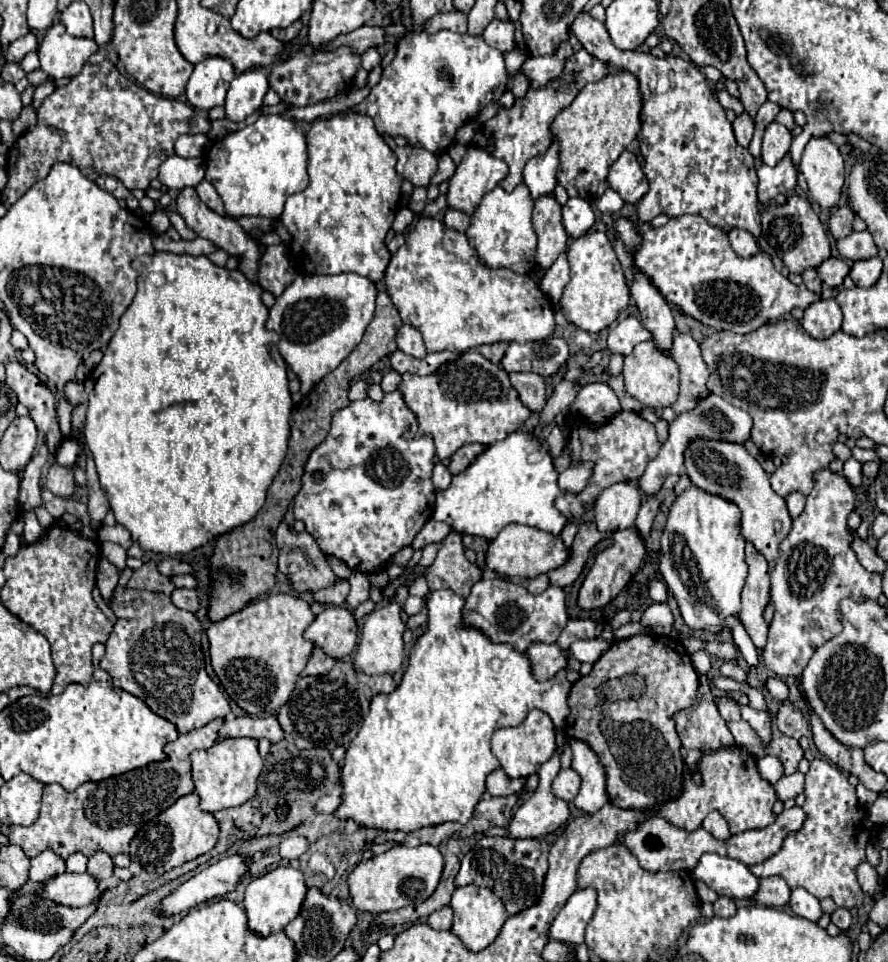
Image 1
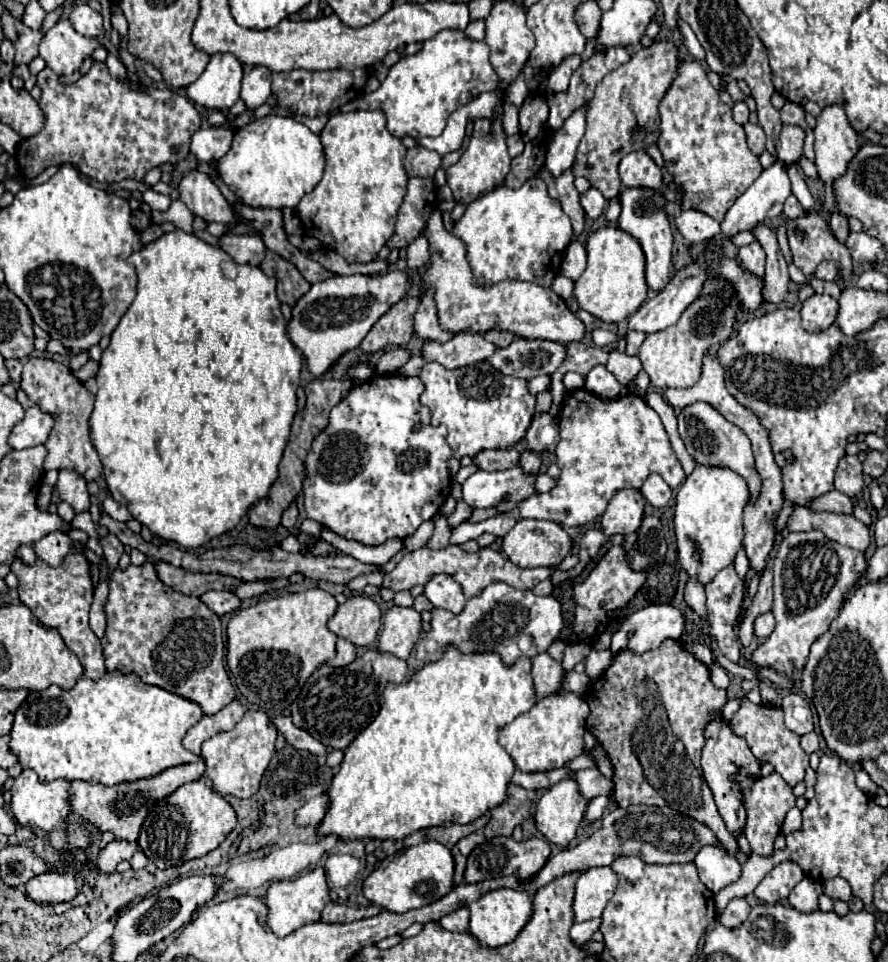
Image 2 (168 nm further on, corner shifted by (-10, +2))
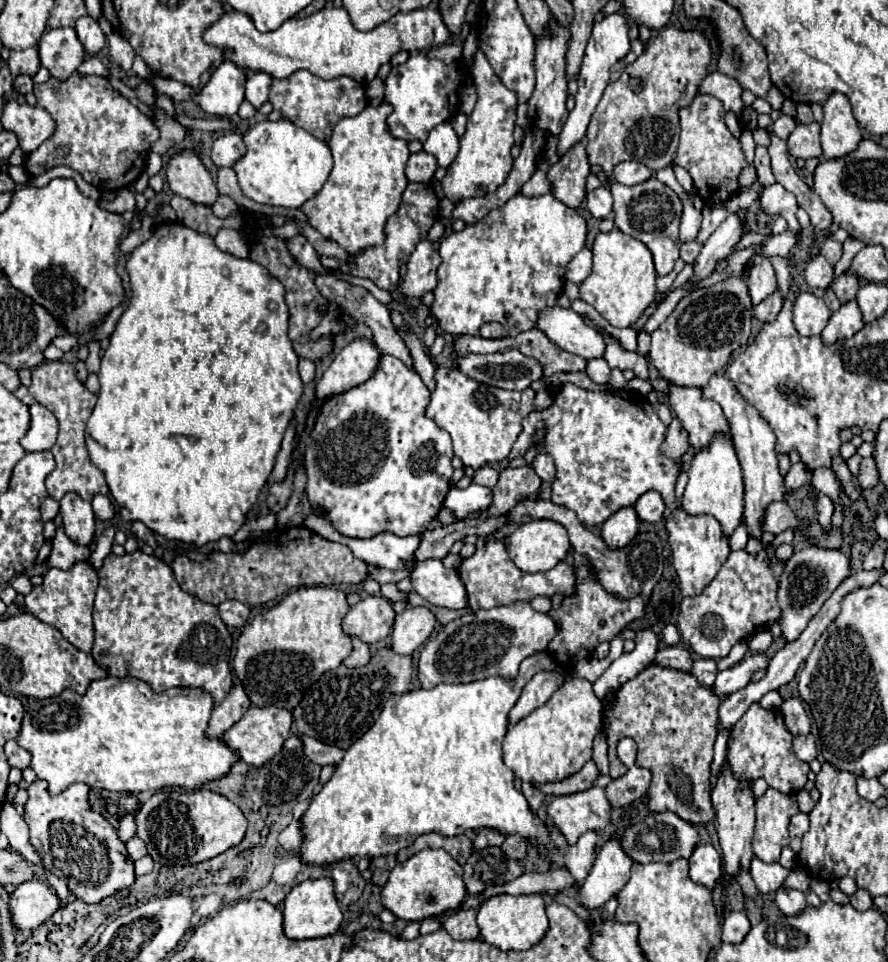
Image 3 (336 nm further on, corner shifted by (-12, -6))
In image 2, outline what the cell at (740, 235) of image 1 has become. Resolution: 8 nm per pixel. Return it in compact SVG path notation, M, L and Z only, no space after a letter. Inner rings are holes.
M758 242L742 246L738 252L738 262L746 272L750 272L750 274L758 276L758 280L762 280L764 264L766 264L766 252Z

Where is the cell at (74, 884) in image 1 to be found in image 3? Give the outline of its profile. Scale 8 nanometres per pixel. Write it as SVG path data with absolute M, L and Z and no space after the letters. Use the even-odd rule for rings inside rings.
M30 880L20 884L10 894L12 922L20 930L38 928L60 908L58 894L40 880Z

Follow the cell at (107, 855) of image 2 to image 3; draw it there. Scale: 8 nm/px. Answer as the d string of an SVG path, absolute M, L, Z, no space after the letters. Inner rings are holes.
M134 836L126 842L126 850L128 850L130 860L140 860L142 856L146 856L146 844L138 836Z

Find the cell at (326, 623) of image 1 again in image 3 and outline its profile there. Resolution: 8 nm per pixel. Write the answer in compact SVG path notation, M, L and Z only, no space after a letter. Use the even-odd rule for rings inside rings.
M366 596L342 620L342 628L348 636L360 638L364 644L376 644L386 638L394 624L392 604L382 596Z

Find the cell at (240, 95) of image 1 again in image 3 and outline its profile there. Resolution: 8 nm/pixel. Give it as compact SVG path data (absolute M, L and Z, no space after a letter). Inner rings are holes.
M252 72L246 82L246 100L254 108L260 108L264 102L268 102L270 84L272 84L272 76L268 76L266 72Z

